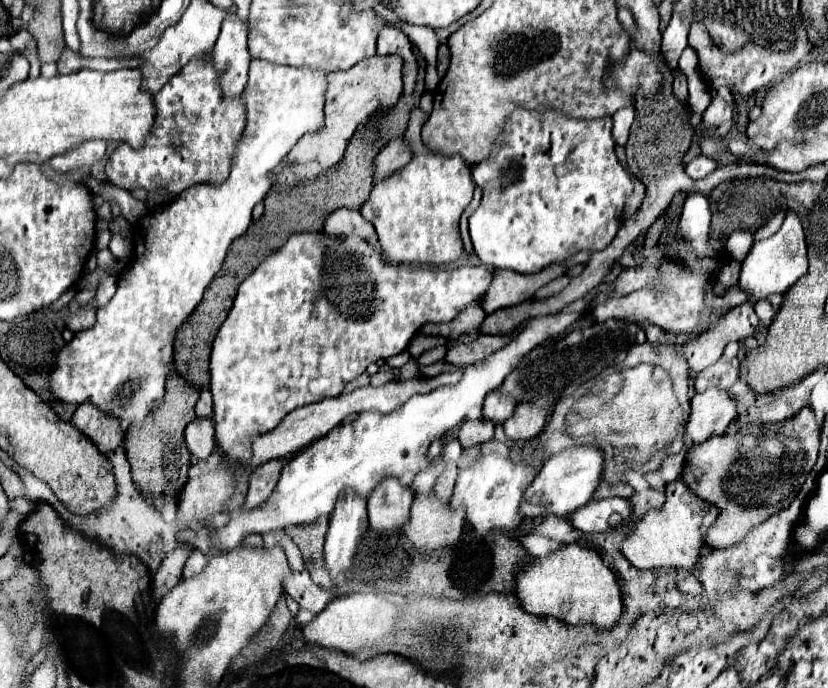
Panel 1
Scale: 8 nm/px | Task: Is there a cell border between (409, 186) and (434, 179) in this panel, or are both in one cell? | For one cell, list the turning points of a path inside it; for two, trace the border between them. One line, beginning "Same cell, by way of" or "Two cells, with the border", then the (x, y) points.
Same cell, by way of (424, 190)

